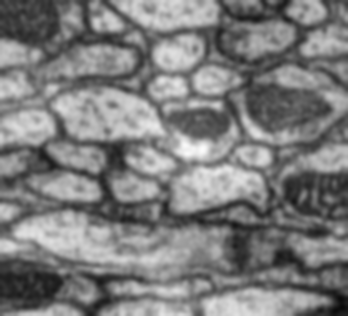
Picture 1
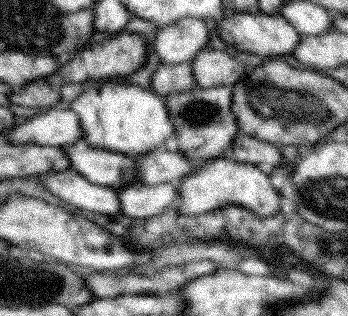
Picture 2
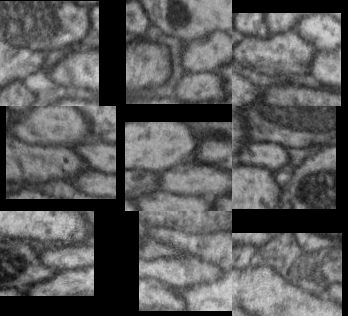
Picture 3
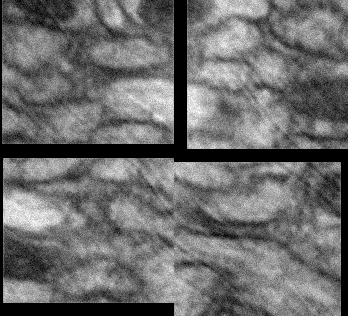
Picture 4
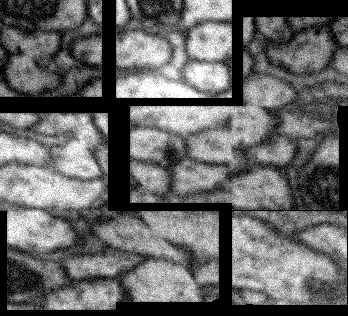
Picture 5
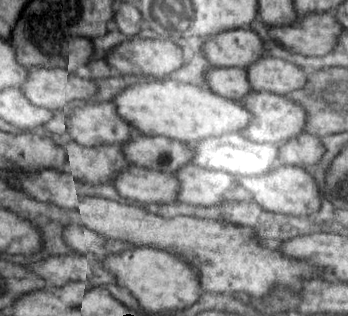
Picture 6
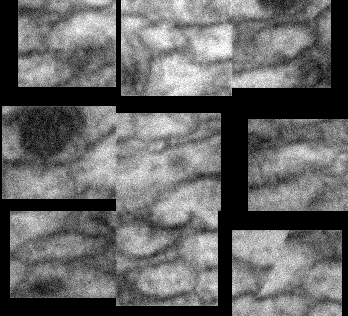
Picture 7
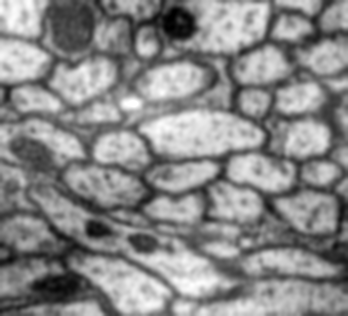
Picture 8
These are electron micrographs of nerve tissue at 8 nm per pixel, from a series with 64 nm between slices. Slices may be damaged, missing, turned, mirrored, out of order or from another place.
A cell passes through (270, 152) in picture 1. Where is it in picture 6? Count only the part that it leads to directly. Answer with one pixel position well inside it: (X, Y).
(304, 152)

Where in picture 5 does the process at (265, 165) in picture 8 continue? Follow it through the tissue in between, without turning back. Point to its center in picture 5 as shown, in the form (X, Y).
(227, 147)

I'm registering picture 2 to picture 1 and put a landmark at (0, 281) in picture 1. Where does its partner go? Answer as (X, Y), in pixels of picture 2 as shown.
(7, 286)

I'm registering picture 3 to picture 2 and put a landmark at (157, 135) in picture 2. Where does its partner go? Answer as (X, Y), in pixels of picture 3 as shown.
(168, 154)

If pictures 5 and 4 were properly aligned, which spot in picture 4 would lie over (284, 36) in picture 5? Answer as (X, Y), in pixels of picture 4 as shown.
(300, 14)

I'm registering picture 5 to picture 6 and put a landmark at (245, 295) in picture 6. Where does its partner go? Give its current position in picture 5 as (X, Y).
(237, 286)

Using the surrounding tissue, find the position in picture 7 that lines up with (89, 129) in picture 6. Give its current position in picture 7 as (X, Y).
(33, 36)

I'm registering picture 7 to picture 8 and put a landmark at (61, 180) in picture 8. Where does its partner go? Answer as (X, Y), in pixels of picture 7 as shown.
(59, 79)

